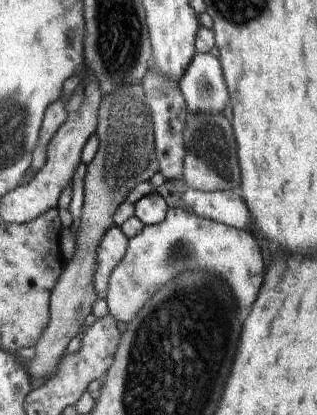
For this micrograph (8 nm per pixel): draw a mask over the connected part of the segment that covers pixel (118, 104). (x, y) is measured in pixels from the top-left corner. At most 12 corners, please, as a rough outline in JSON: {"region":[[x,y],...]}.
{"region":[[141,83],[102,98],[75,252],[28,365],[52,375],[99,298],[112,215],[159,171]]}

